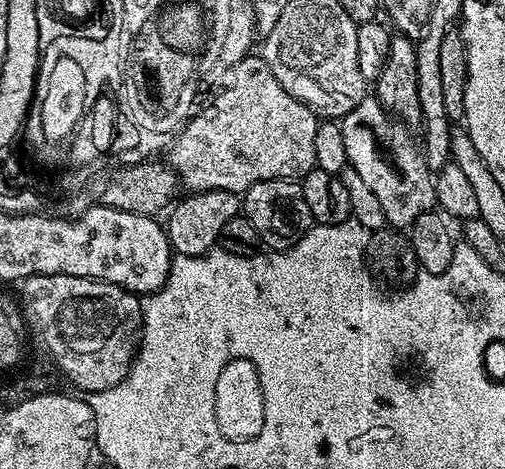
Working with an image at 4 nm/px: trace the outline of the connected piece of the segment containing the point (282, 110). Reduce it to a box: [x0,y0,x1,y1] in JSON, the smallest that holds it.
[168,56,320,196]

